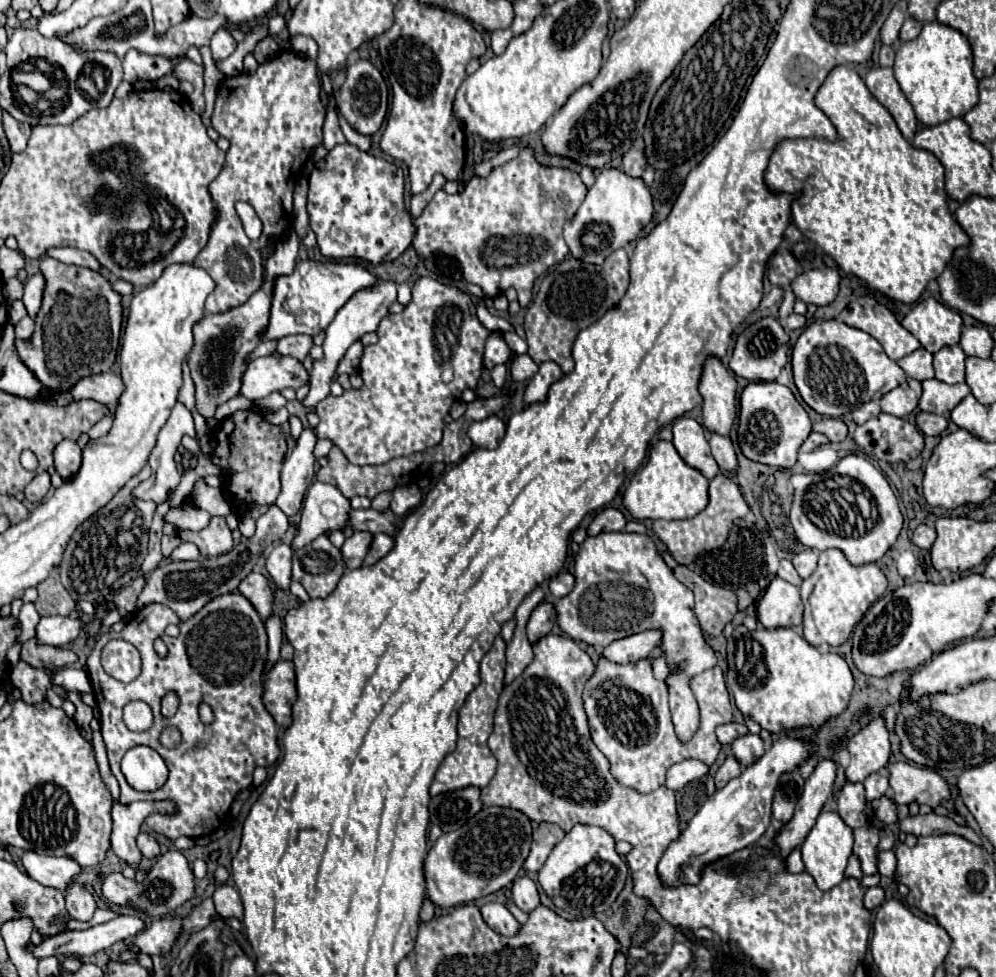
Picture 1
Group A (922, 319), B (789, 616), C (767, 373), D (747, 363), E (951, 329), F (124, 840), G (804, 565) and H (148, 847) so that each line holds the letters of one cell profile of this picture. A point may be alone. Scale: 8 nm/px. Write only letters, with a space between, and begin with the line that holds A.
A E
B
C D
F
G
H

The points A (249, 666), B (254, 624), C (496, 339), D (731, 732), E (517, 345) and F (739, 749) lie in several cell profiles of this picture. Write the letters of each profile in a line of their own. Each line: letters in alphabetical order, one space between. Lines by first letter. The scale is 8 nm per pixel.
A B
C
D
E
F

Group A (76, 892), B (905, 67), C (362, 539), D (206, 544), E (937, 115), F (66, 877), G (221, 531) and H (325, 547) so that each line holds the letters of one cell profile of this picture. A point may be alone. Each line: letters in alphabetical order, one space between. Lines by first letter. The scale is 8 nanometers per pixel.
A
B E
C
D G
F
H

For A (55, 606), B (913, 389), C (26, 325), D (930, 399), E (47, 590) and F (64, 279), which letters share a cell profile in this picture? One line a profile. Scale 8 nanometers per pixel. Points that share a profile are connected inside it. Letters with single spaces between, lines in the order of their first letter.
A E
B
C
D
F

